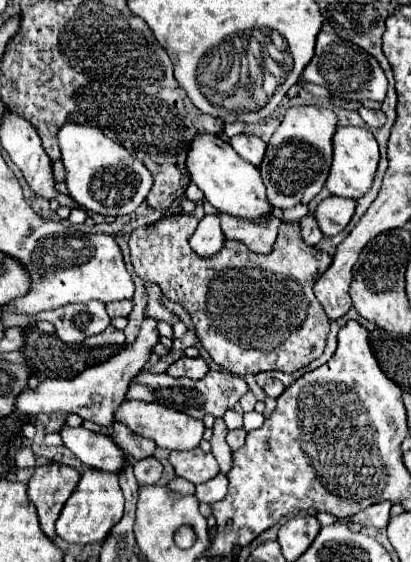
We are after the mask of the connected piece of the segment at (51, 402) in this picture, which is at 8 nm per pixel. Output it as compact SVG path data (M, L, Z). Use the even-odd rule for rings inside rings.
M146 317L140 333L134 343L124 345L114 357L104 363L98 363L90 369L84 369L74 379L44 379L36 391L24 389L24 393L16 401L18 413L52 413L52 411L66 411L84 417L84 421L92 421L98 425L112 425L114 423L114 409L124 401L126 389L134 375L138 375L144 363L150 359L152 349L160 341L160 333L156 329L158 321Z

